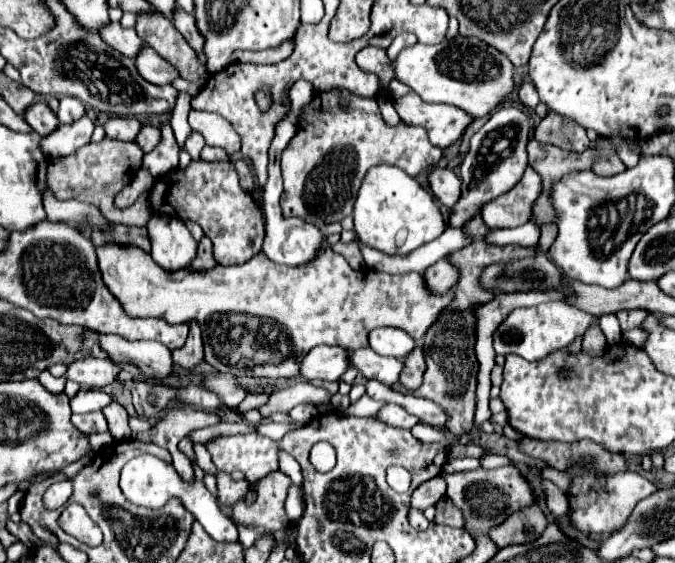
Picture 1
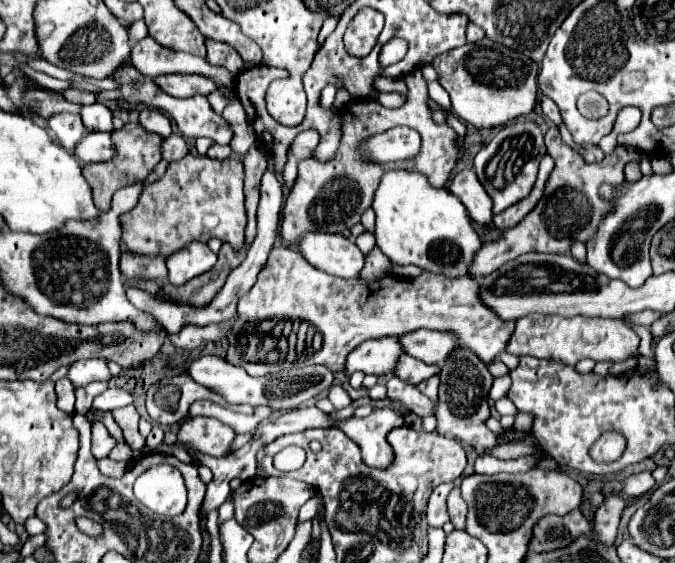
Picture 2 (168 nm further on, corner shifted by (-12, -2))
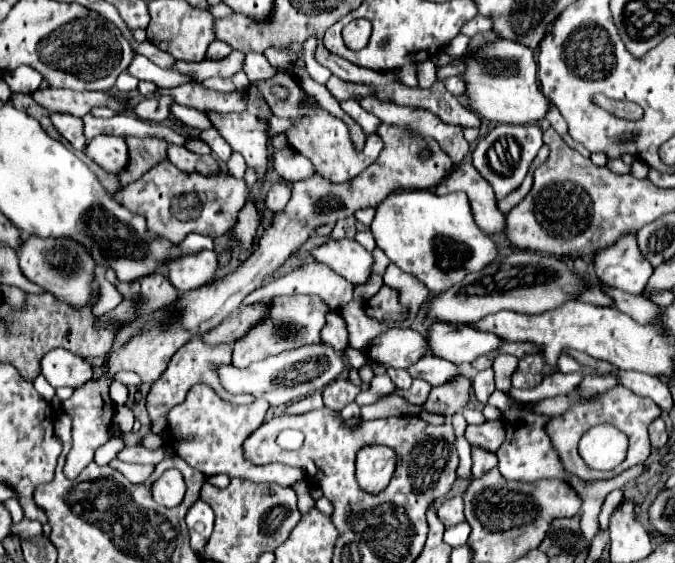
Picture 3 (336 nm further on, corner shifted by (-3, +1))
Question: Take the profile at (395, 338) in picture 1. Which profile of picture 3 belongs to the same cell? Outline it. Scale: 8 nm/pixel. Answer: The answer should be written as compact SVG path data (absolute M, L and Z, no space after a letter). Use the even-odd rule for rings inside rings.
M433 322L425 340L429 354L453 362L471 381L477 374L472 366L473 360L481 354L497 350L503 344L503 340L495 338L491 332L479 332L471 326L447 322Z

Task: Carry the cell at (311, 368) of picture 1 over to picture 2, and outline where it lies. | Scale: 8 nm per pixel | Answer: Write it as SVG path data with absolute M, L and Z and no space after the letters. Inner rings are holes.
M386 337L386 339L370 339L358 345L346 361L346 375L350 377L354 371L364 371L366 375L388 375L394 373L396 363L400 355L404 353L404 347L400 347L398 337Z

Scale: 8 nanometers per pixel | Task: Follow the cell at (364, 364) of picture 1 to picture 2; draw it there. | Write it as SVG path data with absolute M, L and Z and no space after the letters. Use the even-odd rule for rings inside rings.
M402 355L394 373L396 373L400 379L412 383L412 385L418 385L418 383L422 383L424 379L430 379L432 375L438 375L438 373L440 373L440 367L438 367L438 365L428 365L428 363L418 361L418 359L410 357L410 355Z

